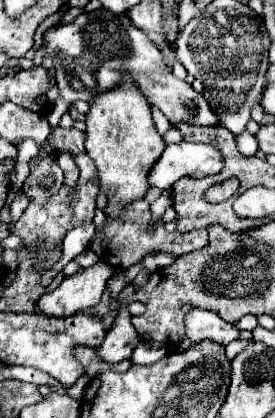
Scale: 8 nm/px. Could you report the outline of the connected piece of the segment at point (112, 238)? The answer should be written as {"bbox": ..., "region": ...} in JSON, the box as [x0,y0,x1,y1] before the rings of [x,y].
{"bbox":[89,200,208,268],"region":[[[135,200],[131,204],[125,206],[125,210],[121,212],[121,216],[117,218],[109,218],[105,220],[103,228],[99,228],[93,236],[93,242],[89,244],[89,248],[93,248],[93,252],[103,260],[109,262],[113,268],[131,268],[133,264],[141,262],[147,254],[155,254],[155,252],[173,252],[175,256],[199,250],[208,244],[207,228],[200,228],[188,233],[181,232],[165,232],[163,222],[159,220],[155,226],[155,232],[149,234],[147,226],[151,222],[151,210],[149,204],[145,200]]]}

